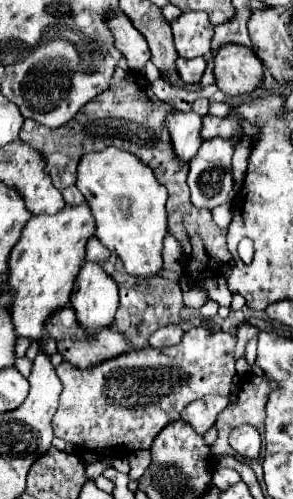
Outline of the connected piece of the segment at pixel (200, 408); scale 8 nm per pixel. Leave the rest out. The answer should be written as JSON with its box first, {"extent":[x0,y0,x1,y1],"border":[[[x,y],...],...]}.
{"extent":[181,396,229,434],"border":[[[205,396],[201,400],[193,400],[185,410],[181,420],[187,422],[195,432],[205,434],[217,420],[217,414],[227,406],[229,396]]]}

